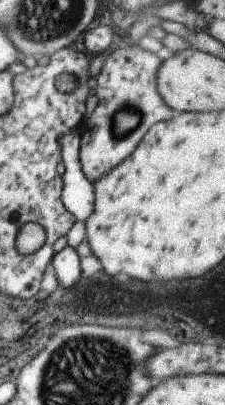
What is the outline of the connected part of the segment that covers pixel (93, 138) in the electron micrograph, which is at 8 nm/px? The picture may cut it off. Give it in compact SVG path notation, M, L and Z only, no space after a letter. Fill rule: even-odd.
M121 43L112 52L93 79L91 117L80 134L80 162L92 184L129 157L153 123L171 117L171 109L157 91L157 71L164 60L141 49L139 44Z

